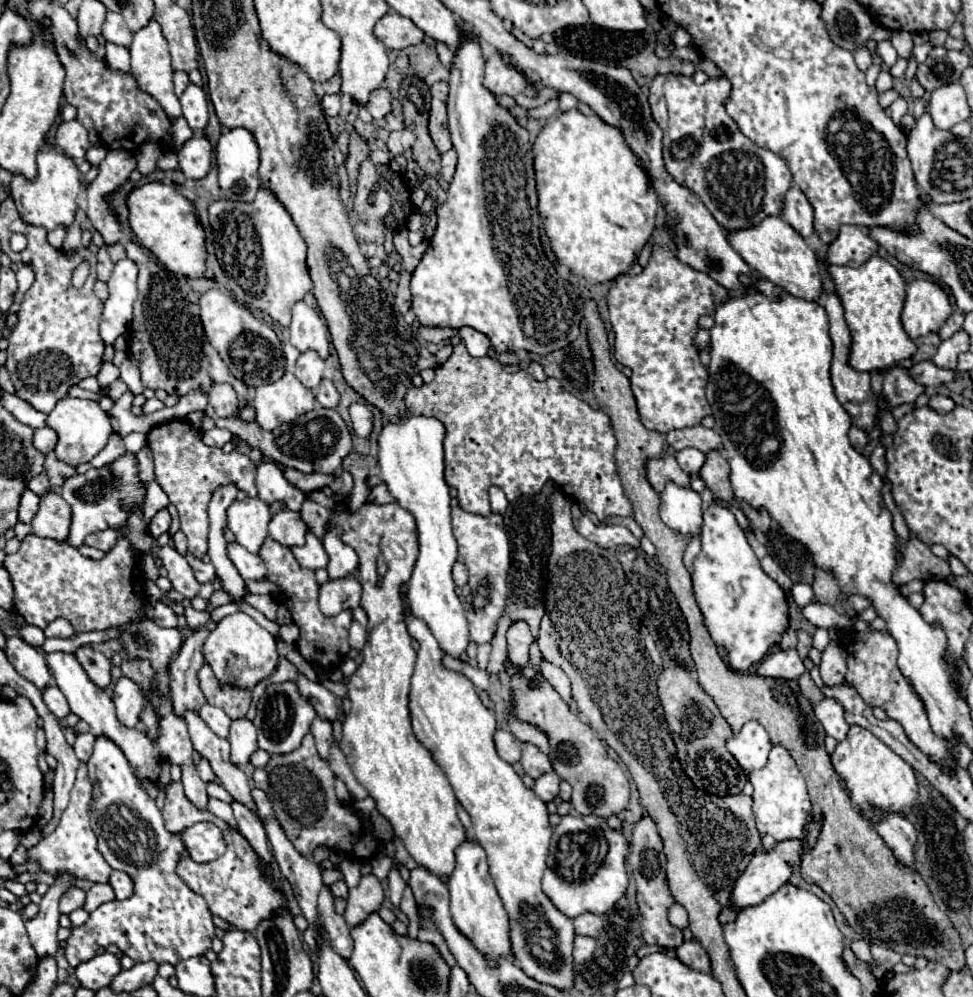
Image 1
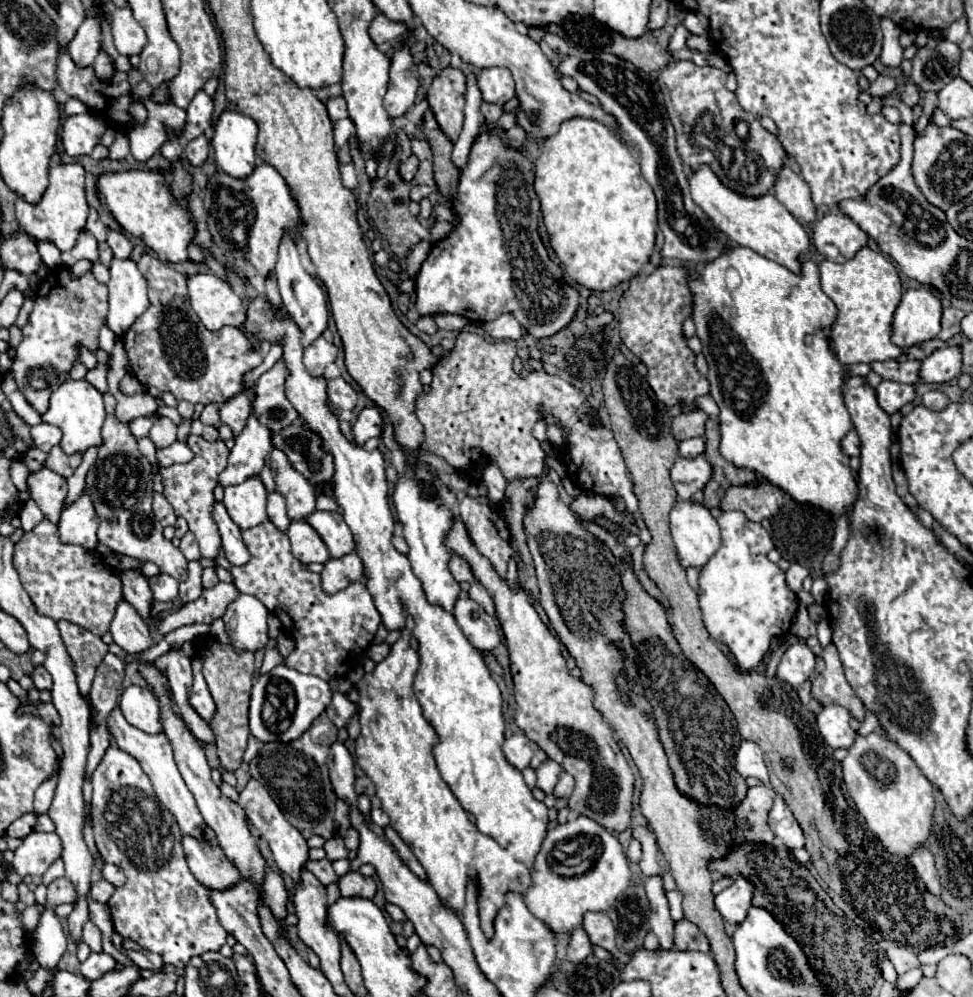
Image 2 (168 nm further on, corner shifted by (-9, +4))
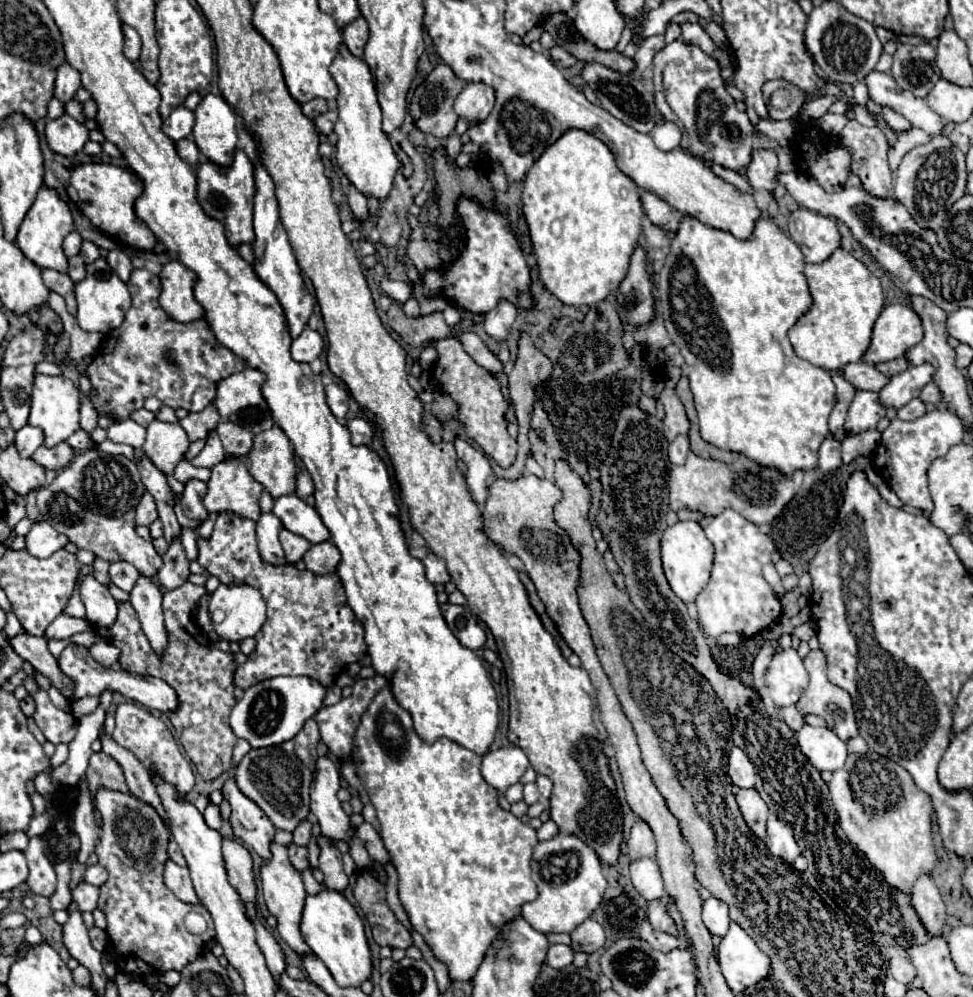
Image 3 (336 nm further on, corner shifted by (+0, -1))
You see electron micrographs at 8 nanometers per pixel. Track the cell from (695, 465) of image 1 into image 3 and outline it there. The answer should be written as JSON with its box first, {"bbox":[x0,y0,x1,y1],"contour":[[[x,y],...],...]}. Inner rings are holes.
{"bbox":[669,436,689,464],"contour":[[[677,436],[669,444],[669,460],[673,464],[685,464],[687,454],[689,454],[689,438],[687,436]]]}

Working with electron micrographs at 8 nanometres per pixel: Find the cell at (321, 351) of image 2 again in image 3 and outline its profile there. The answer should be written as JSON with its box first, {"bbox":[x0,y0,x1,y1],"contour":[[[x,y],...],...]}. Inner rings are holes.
{"bbox":[291,328,325,364],"contour":[[[305,328],[305,330],[301,332],[301,336],[299,336],[297,340],[293,340],[291,356],[293,356],[295,362],[309,362],[309,364],[311,364],[315,358],[321,356],[323,348],[325,348],[323,338],[321,338],[317,332]]]}

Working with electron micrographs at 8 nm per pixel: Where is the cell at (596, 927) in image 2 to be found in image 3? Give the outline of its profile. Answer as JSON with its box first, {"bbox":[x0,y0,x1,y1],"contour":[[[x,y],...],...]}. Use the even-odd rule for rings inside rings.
{"bbox":[571,918,605,954],"contour":[[[587,918],[583,924],[579,924],[571,932],[571,948],[575,952],[581,950],[581,952],[587,952],[587,954],[593,954],[603,944],[605,944],[603,926],[597,920],[593,920],[593,918]]]}

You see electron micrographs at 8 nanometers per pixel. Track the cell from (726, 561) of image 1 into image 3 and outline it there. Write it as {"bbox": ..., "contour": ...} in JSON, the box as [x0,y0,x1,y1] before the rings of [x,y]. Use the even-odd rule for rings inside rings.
{"bbox":[695,510,781,640],"contour":[[[725,510],[715,516],[705,526],[705,534],[715,546],[711,578],[695,600],[699,624],[703,626],[705,636],[719,640],[721,634],[735,632],[745,638],[753,638],[777,624],[781,618],[781,602],[761,574],[763,564],[771,562],[771,554],[775,550],[771,538],[761,534],[753,522],[745,520],[735,510]]]}

